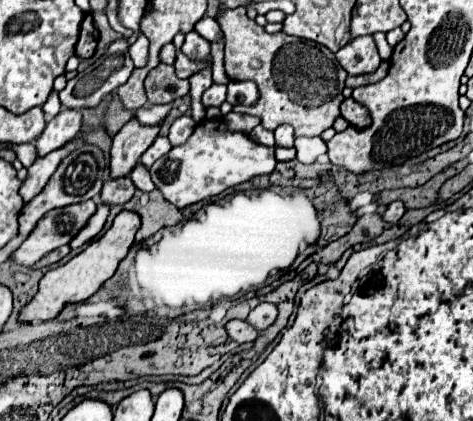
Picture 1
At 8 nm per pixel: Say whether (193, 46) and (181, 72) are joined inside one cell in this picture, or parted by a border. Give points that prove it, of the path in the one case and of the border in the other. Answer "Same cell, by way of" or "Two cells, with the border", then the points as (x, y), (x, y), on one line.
Two cells, with the border (179, 50), (180, 52), (183, 52), (186, 56), (189, 56), (192, 60), (203, 61), (203, 59), (206, 59), (210, 55)

